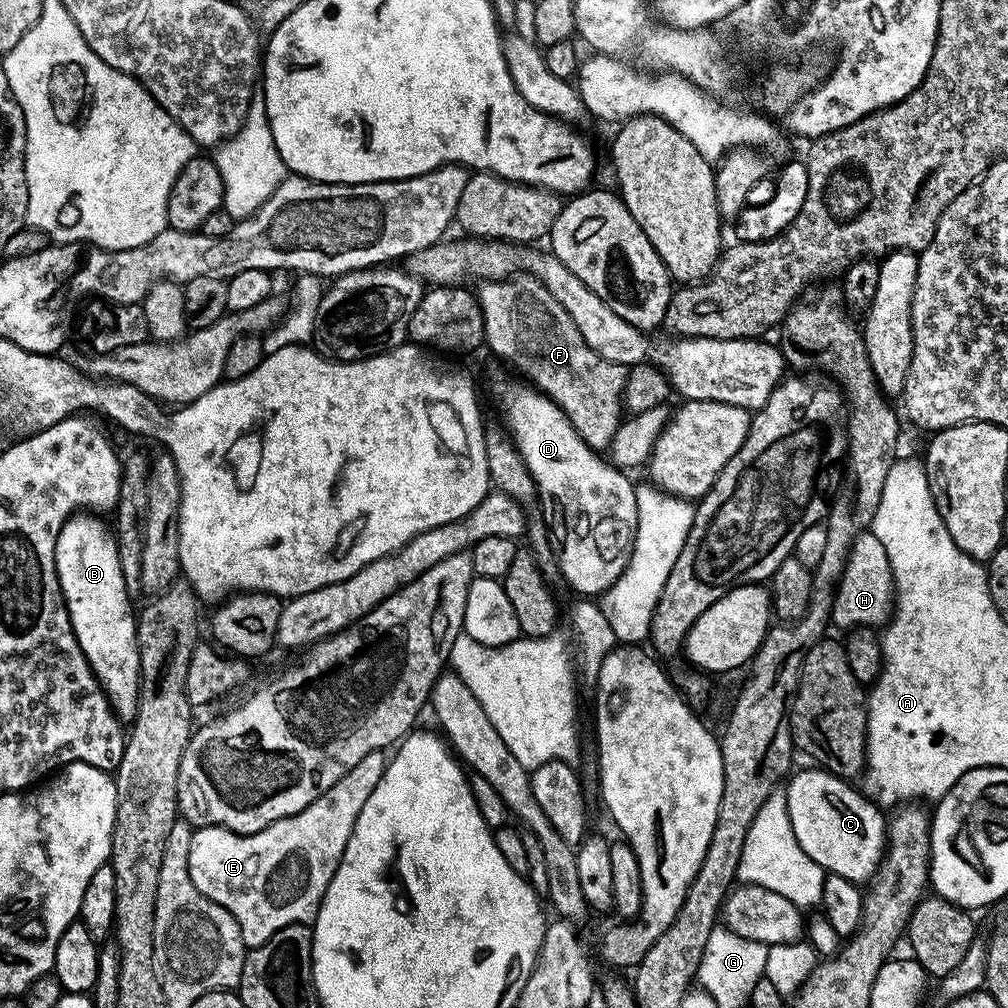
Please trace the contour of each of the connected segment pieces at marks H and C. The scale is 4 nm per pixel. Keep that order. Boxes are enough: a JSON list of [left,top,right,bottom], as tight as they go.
[[832,530,896,630],[786,767,885,882]]

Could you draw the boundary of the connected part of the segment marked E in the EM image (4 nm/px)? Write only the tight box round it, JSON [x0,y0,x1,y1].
[190,751,386,948]

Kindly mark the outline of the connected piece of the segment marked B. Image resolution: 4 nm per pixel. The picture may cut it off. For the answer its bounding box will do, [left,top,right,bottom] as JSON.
[56,514,140,721]

